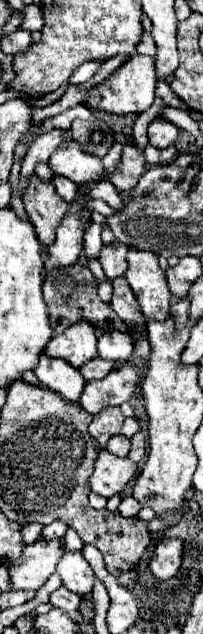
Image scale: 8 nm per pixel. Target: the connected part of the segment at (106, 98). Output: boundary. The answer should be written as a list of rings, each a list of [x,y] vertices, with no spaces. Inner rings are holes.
[[[135,53],[107,81],[103,81],[99,87],[95,87],[95,91],[91,91],[91,95],[85,99],[85,105],[109,113],[141,113],[151,107],[155,99],[155,85],[157,85],[157,75],[153,57]]]

